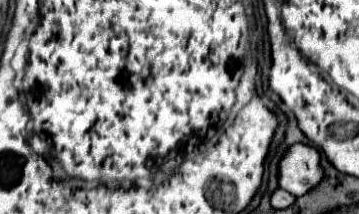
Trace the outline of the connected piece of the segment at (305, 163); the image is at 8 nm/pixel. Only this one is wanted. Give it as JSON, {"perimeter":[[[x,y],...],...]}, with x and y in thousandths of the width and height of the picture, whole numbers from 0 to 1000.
{"perimeter":[[[841,668],[813,678],[780,762],[774,864],[825,921],[852,911],[903,836],[891,743],[897,734],[880,687]]]}

